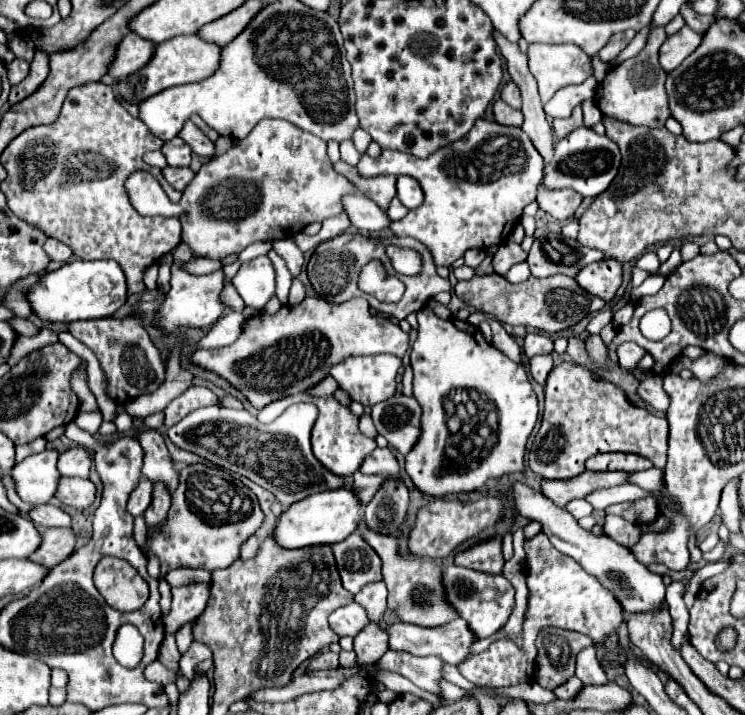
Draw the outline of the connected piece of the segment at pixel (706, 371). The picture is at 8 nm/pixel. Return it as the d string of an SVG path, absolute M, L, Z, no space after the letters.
M705 354L697 360L687 360L687 358L681 358L683 366L689 368L697 378L701 380L711 380L713 376L717 376L717 372L721 372L721 368L727 364L725 358L717 356L717 354Z

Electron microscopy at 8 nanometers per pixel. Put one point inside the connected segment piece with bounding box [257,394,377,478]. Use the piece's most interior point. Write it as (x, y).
(338, 444)

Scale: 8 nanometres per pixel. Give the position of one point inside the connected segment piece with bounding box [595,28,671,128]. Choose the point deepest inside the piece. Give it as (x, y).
(634, 92)

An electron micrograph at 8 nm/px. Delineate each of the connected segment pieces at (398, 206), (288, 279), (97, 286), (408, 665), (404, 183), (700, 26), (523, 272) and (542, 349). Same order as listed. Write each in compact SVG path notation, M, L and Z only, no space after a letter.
M397 196L391 200L389 210L387 210L387 214L389 214L389 218L391 218L391 220L401 220L407 212L409 212L409 210L407 210L399 200L397 200Z
M271 249L267 256L271 259L276 273L276 296L282 305L287 304L289 291L292 285L292 275L285 261Z
M73 260L55 272L45 274L39 284L29 292L33 312L49 322L75 322L97 320L115 314L127 302L127 280L115 260L83 262Z
M387 650L385 656L377 662L377 666L399 672L401 676L409 678L415 686L435 694L441 698L439 682L443 680L443 660L437 656L413 656L407 652L391 652Z
M401 176L397 180L397 196L409 210L417 208L423 202L423 190L411 176Z
M685 2L685 4L681 6L681 14L683 14L685 22L687 22L693 30L697 30L699 34L705 34L705 30L707 30L707 28L713 24L713 20L715 20L713 16L701 16L701 14L695 14L689 2Z
M523 262L523 264L515 264L507 274L503 274L503 278L505 278L507 282L511 282L511 284L525 282L529 276L531 276L531 274L529 274L529 266L527 266L527 262Z
M529 332L525 336L525 344L523 344L525 356L533 358L537 355L547 355L553 351L553 339L547 334L537 334L537 332Z

